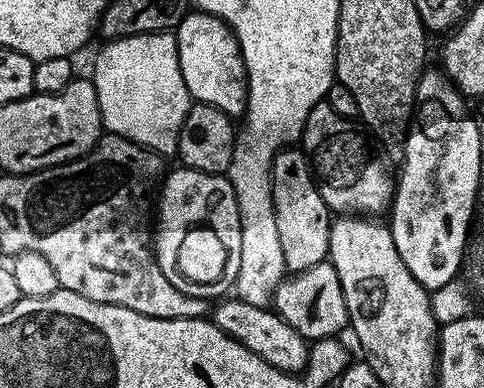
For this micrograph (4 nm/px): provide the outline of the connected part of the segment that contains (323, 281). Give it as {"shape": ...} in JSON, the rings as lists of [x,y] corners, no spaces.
{"shape":[[[327,260],[282,278],[273,294],[271,306],[283,320],[287,320],[287,324],[291,324],[291,328],[295,328],[295,332],[299,332],[299,336],[307,340],[335,338],[342,333],[341,329],[349,326],[343,284],[339,284],[339,272],[335,272]]]}

